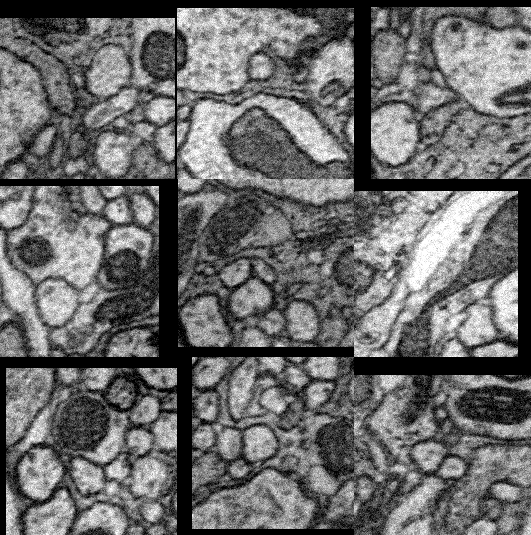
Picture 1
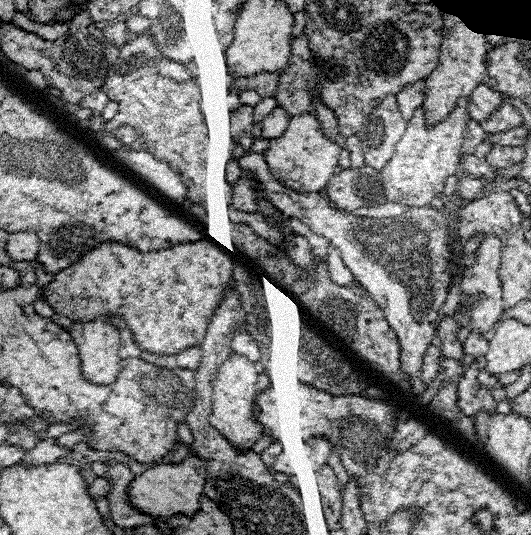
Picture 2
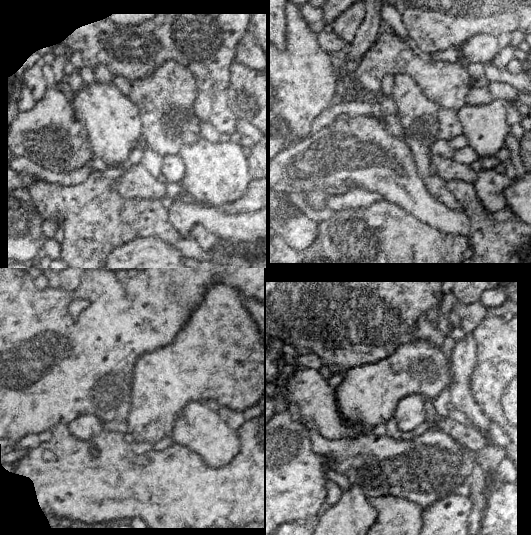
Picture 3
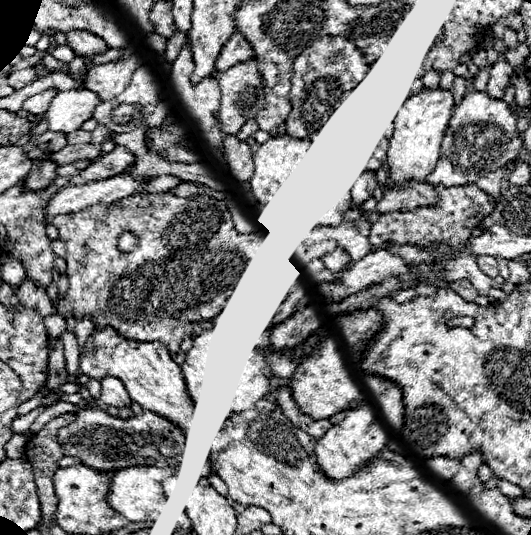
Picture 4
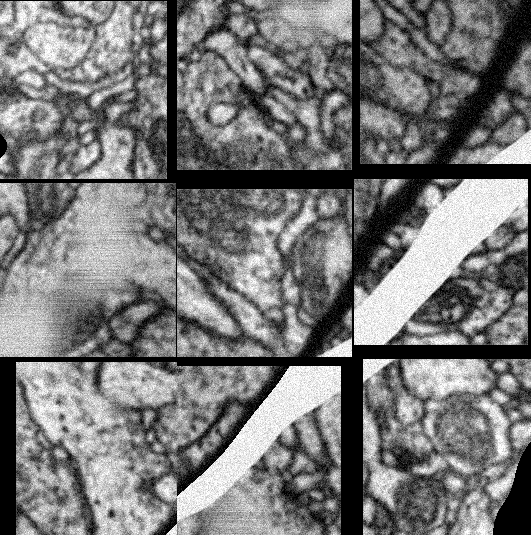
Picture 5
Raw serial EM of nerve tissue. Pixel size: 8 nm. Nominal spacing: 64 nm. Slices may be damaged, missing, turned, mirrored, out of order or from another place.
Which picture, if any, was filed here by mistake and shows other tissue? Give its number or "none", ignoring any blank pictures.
1

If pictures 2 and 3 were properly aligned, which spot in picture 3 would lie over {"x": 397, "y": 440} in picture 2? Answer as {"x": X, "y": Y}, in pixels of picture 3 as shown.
{"x": 460, "y": 350}

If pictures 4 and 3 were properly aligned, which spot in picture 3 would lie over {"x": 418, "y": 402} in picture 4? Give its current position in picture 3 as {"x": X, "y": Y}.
{"x": 116, "y": 374}

